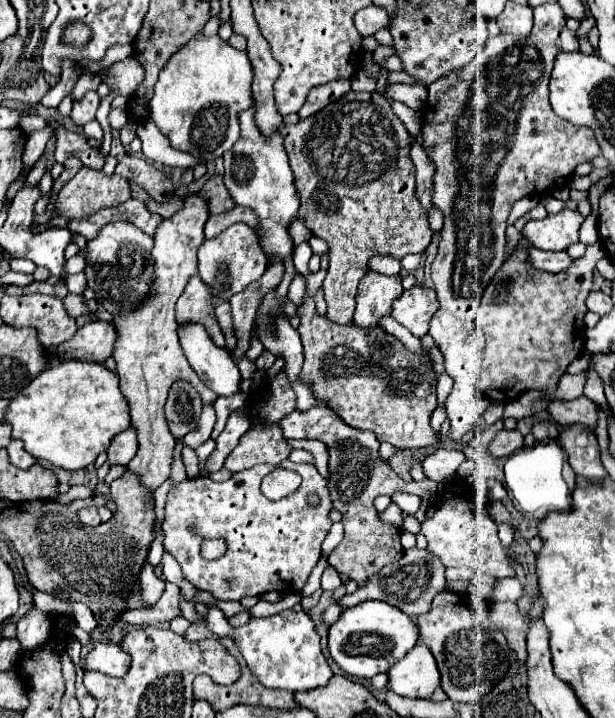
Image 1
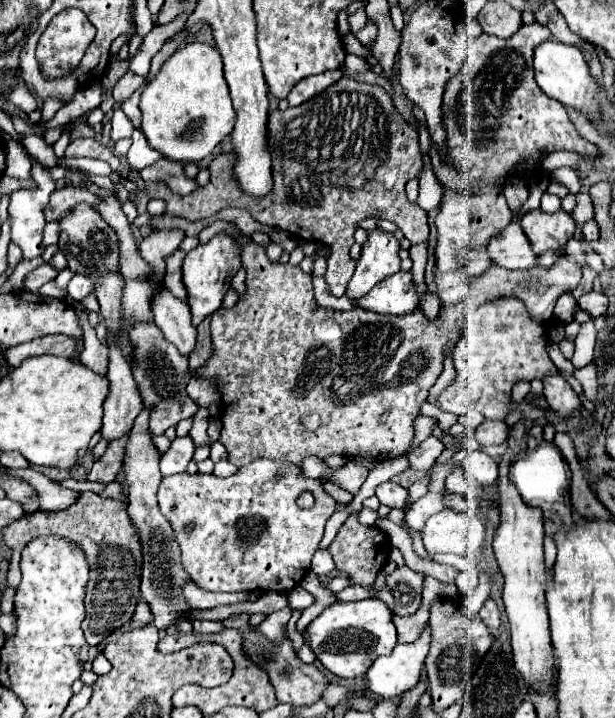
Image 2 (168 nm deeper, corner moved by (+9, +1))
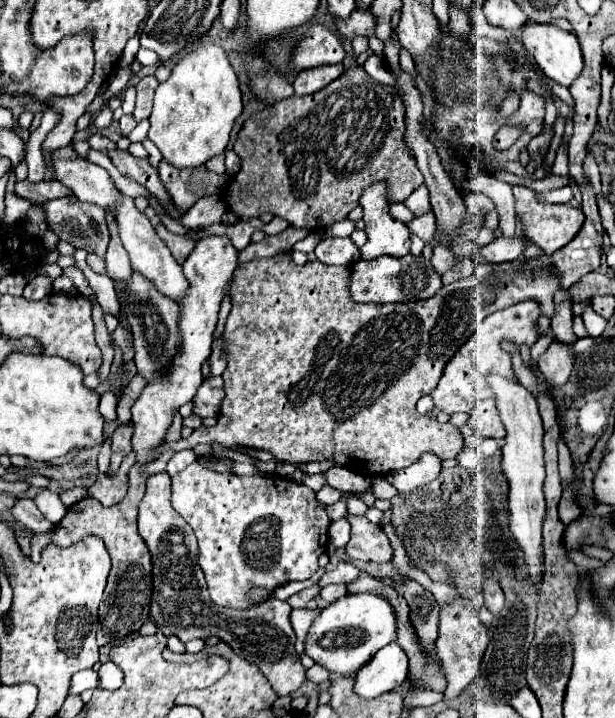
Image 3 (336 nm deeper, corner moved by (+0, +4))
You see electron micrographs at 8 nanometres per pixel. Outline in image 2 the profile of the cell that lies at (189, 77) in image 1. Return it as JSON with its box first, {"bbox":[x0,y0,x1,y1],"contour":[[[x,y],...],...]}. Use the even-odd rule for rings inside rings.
{"bbox":[142,42,234,162],"contour":[[[192,42],[178,48],[142,92],[142,132],[148,144],[168,160],[196,162],[206,158],[232,132],[234,108],[216,46]]]}

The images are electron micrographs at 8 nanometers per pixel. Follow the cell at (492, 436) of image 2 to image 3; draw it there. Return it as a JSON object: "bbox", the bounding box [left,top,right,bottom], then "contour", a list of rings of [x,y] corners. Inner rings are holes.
{"bbox":[469,399,505,439],"contour":[[[485,399],[471,409],[469,427],[479,437],[493,437],[493,439],[503,439],[505,437],[505,429],[503,429],[501,417],[497,413],[495,399]]]}

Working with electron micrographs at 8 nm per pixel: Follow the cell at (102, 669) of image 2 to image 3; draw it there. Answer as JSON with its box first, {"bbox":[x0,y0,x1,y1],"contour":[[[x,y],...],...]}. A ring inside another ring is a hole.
{"bbox":[99,661,123,691],"contour":[[[107,661],[99,669],[99,689],[109,689],[115,691],[123,685],[123,671],[113,665],[113,661]]]}

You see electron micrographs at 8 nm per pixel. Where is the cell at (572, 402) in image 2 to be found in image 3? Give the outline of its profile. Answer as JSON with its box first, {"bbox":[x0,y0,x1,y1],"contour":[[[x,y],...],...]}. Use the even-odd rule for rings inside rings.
{"bbox":[537,339,593,387],"contour":[[[577,339],[575,343],[567,345],[561,341],[553,341],[547,351],[543,355],[539,355],[537,365],[539,371],[543,373],[543,377],[547,379],[547,383],[551,387],[561,387],[563,383],[567,383],[571,369],[573,369],[573,359],[577,355],[577,351],[585,351],[593,345],[593,339]]]}

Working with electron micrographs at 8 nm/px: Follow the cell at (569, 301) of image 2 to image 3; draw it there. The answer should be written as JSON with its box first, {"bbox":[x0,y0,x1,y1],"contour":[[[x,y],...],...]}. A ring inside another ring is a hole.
{"bbox":[551,291,577,343],"contour":[[[555,291],[555,295],[553,295],[555,313],[551,317],[551,331],[553,331],[553,335],[559,341],[563,341],[563,343],[575,343],[577,336],[573,333],[573,329],[571,329],[571,321],[573,321],[571,301],[567,297],[569,297],[567,291]]]}

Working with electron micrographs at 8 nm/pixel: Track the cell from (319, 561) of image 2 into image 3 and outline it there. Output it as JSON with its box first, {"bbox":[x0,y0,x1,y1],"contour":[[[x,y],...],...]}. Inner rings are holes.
{"bbox":[329,519,349,547],"contour":[[[339,519],[339,521],[333,521],[329,525],[329,539],[335,543],[335,547],[345,547],[347,541],[349,541],[349,521],[347,519]]]}

